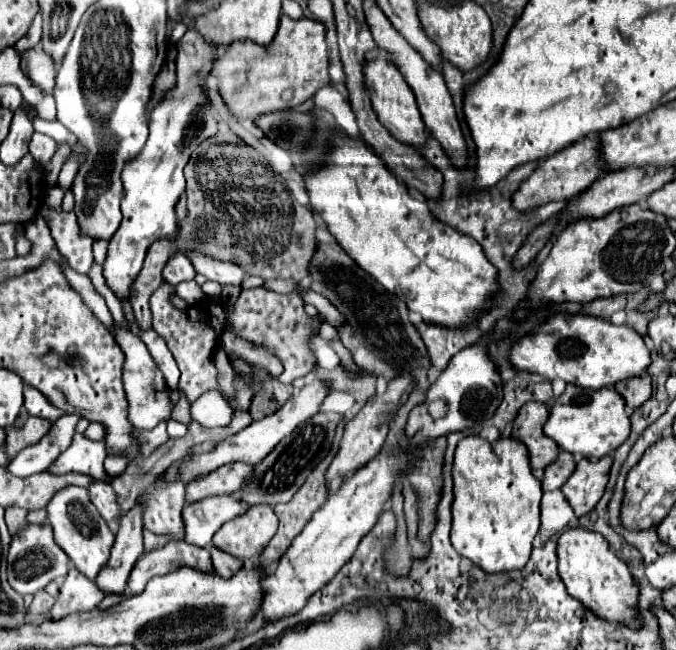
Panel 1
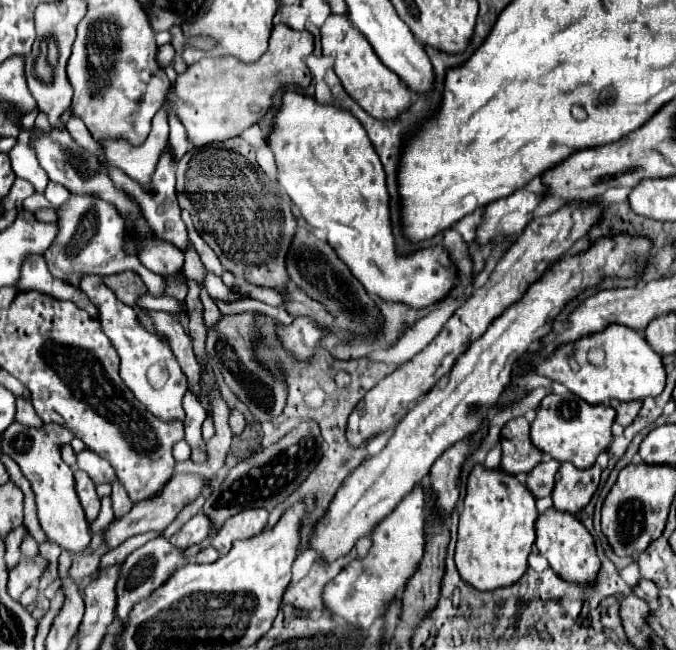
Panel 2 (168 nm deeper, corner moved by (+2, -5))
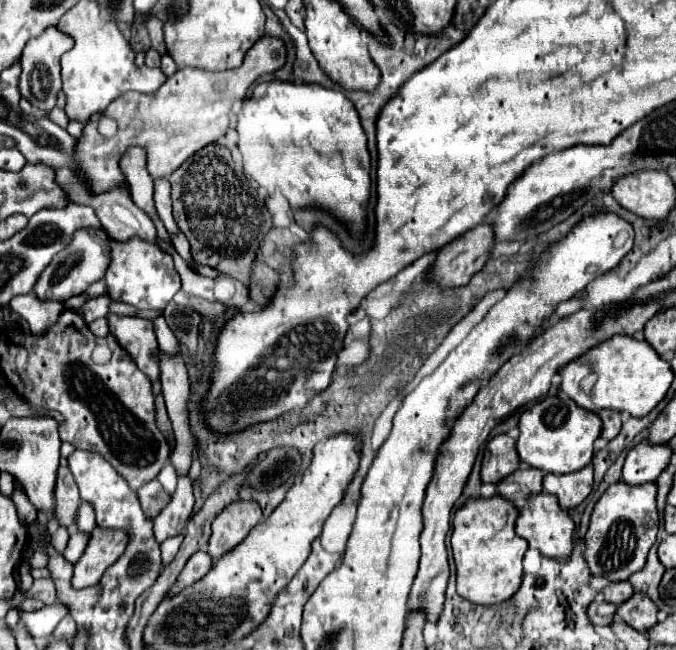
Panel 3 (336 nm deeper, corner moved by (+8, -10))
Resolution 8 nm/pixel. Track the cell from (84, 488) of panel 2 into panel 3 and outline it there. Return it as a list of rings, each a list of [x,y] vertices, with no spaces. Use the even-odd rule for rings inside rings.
[[[61,467],[57,473],[57,487],[55,487],[55,523],[73,531],[79,505],[81,497],[77,491],[77,483],[73,481],[69,467]]]

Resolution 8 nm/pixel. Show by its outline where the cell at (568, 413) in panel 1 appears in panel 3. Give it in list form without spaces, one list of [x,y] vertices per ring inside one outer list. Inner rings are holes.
[[[545,397],[525,409],[519,419],[517,453],[519,459],[545,473],[573,473],[583,469],[593,459],[593,443],[601,435],[601,419],[593,411],[577,407],[571,399]]]

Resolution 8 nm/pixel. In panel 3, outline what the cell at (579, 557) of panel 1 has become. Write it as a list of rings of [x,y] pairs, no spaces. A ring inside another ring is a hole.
[[[539,493],[533,495],[529,499],[529,507],[521,509],[515,531],[519,537],[527,539],[529,547],[535,547],[541,555],[551,557],[551,559],[569,559],[571,551],[573,551],[573,533],[575,533],[575,523],[573,519],[567,515],[567,511],[563,511],[557,503],[557,499],[553,495],[547,493]]]

